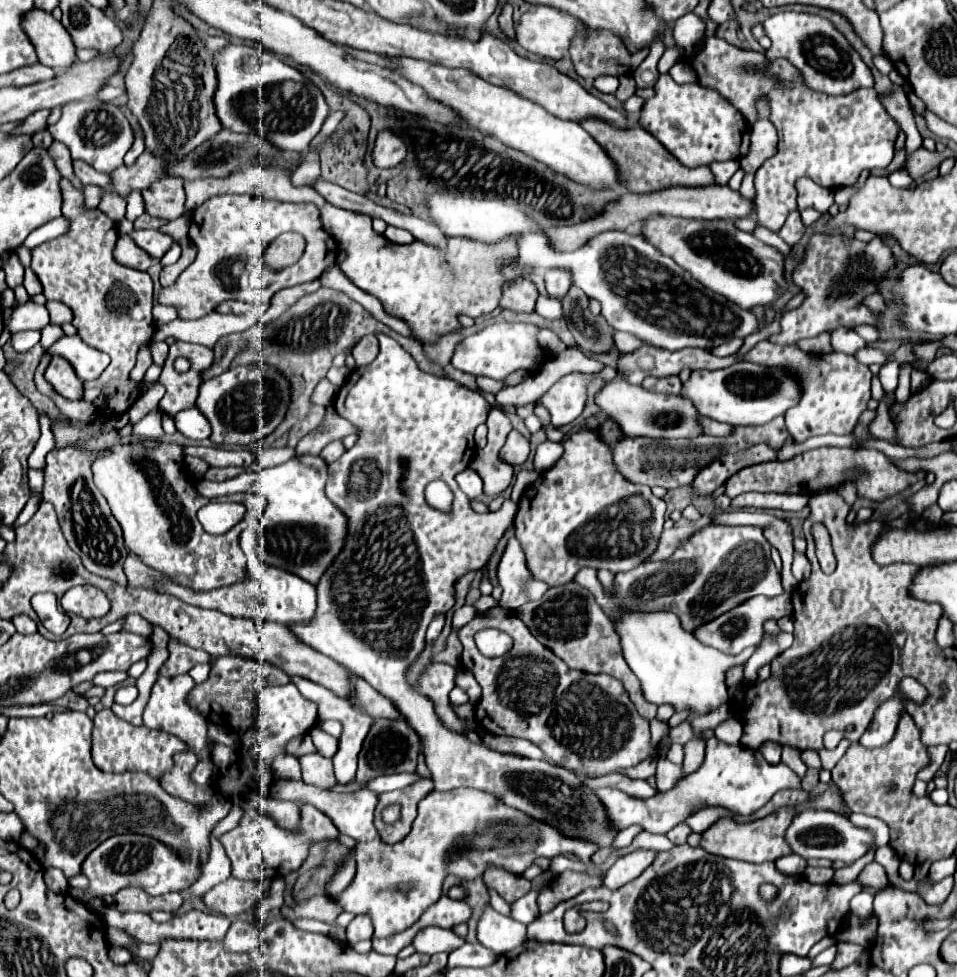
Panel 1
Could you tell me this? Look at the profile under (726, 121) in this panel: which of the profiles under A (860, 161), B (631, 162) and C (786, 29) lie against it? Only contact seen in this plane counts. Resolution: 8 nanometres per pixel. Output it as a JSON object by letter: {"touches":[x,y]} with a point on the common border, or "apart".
{"A":{"touches":[727,100]},"B":{"touches":[667,149]},"C":"apart"}

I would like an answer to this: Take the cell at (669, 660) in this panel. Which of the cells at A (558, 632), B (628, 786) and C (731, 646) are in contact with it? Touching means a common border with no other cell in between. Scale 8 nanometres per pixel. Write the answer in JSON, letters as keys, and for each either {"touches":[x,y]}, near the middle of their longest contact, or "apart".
{"A":{"touches":[631,669]},"B":"apart","C":{"touches":[718,649]}}

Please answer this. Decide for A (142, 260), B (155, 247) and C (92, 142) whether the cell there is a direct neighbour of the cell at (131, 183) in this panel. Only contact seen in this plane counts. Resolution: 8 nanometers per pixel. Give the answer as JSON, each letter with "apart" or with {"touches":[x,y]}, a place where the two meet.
{"A":"apart","B":"apart","C":{"touches":[115,168]}}

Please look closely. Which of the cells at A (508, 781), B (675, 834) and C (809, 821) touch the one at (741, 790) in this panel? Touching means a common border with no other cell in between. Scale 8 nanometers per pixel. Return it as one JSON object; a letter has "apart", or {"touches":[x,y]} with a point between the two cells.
{"A":{"touches":[606,811]},"B":{"touches":[675,825]},"C":"apart"}

